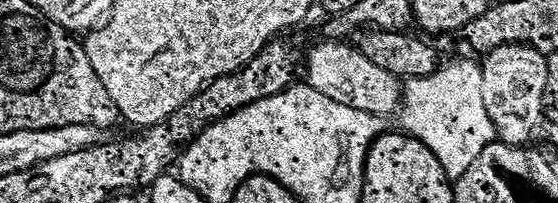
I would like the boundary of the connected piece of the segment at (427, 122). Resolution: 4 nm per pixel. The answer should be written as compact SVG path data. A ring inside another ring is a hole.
M458 60L446 63L428 77L405 81L398 115L401 131L412 140L421 142L427 150L437 155L454 150L459 171L466 170L476 160L481 149L497 141L497 130L480 96L480 80L483 79L481 63L474 60ZM422 98L422 102L418 102ZM414 102L414 106L410 106Z

